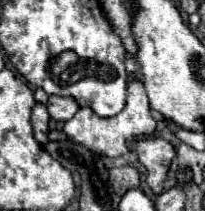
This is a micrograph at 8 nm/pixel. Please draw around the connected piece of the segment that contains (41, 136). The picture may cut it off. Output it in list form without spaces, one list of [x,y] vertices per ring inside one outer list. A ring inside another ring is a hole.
[[[36,104],[32,108],[32,128],[34,128],[34,138],[44,146],[48,142],[48,110],[44,104]]]

